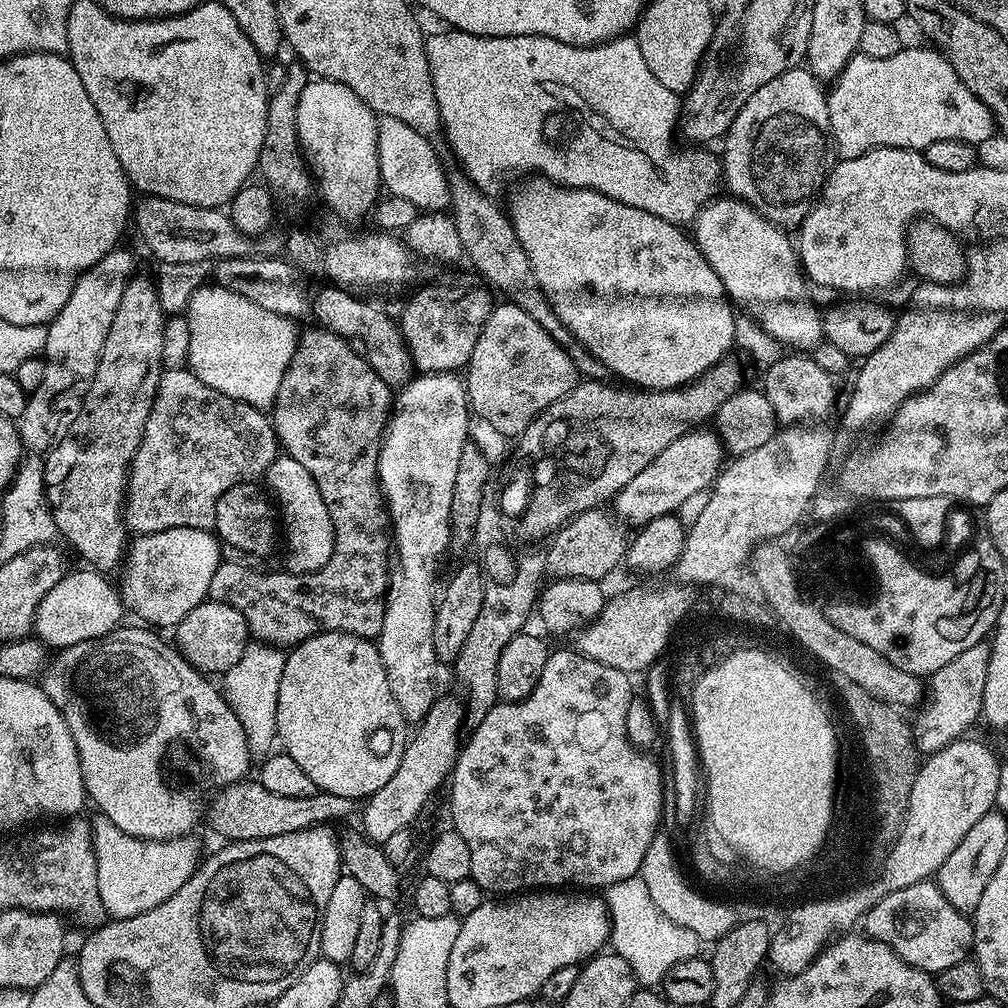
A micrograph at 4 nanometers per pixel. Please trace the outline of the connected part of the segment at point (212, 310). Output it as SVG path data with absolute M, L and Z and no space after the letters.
M205 283L188 303L186 317L188 324L180 314L167 317L164 326L164 368L182 368L187 365L191 372L206 386L218 390L235 400L246 402L261 410L271 409L276 402L276 360L291 362L296 353L298 328L287 316L273 314L270 310L250 302L250 298L242 298L242 294L234 294L234 290L226 290L215 283Z

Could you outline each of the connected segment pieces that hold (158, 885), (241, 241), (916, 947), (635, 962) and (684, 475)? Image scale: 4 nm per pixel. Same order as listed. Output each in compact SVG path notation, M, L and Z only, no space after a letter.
M97 815L95 819L91 825L98 862L98 894L109 917L121 920L154 910L154 906L174 895L201 863L202 851L191 835L175 836L173 840L143 840L127 836L105 816Z
M144 196L134 204L134 226L144 239L144 244L157 257L159 263L202 262L208 264L217 260L229 260L239 256L253 255L253 237L242 234L232 224L231 215L219 208L186 206L166 198Z
M923 880L914 886L906 886L902 890L888 892L883 898L864 915L862 921L863 935L872 940L882 942L902 958L910 966L914 966L923 972L933 974L954 966L954 962L962 962L969 959L973 951L972 946L972 921L965 913L960 912L942 894L942 890L935 882Z
M639 875L611 884L606 890L608 919L610 921L610 948L617 956L626 958L636 976L637 985L660 986L670 966L700 956L702 941L691 930L670 921L654 906L646 883Z
M704 430L686 432L670 442L670 446L666 446L666 450L662 450L662 454L658 454L658 458L646 466L646 470L638 473L638 478L630 478L630 482L622 486L622 490L614 497L614 512L621 521L629 520L632 526L639 526L654 518L671 516L679 513L679 508L687 500L694 499L700 491L703 493L711 489L716 477L720 475L726 453L715 431L700 431Z

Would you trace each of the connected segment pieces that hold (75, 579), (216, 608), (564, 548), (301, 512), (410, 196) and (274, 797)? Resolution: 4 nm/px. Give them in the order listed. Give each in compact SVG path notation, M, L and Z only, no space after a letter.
M84 570L88 572L72 572L69 571L58 582L58 586L54 586L54 590L50 590L50 594L46 594L46 598L42 598L42 602L36 611L36 617L32 623L35 639L40 640L52 650L61 648L69 648L78 642L86 642L94 638L102 638L106 634L110 634L114 629L121 627L123 616L126 616L126 609L121 601L120 593L114 587L107 575L101 574L95 570Z
M208 600L199 604L182 622L174 629L175 647L184 659L190 661L196 669L205 674L223 674L242 658L250 643L250 633L246 618L234 610L234 606L226 606L218 603L217 600Z
M603 507L591 508L556 529L550 540L552 545L549 546L548 552L543 553L549 577L558 580L594 580L600 582L603 581L603 576L610 575L619 564L622 564L628 551L629 537L624 536L623 530L619 528L621 525L618 523L617 517L611 511L608 511L609 513L604 511L608 510Z
M287 454L277 455L276 460L268 467L267 480L276 495L275 503L282 517L283 535L284 532L288 535L288 557L285 558L283 567L293 576L322 570L322 566L330 562L330 554L334 554L334 526L330 522L330 510L326 510L326 502L322 502L318 482L310 478L310 470L306 470L302 462Z
M381 116L378 126L378 170L381 185L387 195L407 198L421 213L443 213L449 207L449 177L444 176L444 168L431 148L429 141L422 134L410 130L406 122L398 122L398 118Z
M245 778L230 786L220 789L211 797L206 809L206 824L209 824L225 841L261 840L262 838L278 838L282 834L294 834L298 830L327 825L328 820L344 820L347 816L355 817L358 812L357 801L342 798L338 794L330 794L317 790L310 798L285 798L282 794L273 794L260 784L259 779Z

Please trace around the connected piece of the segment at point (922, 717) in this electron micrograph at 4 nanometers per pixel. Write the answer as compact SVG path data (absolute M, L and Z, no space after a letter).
M981 642L962 650L954 662L942 666L926 680L926 695L911 721L912 739L917 753L936 753L947 744L953 744L965 735L964 732L975 720L981 719L986 694L986 674L990 668L990 647Z

